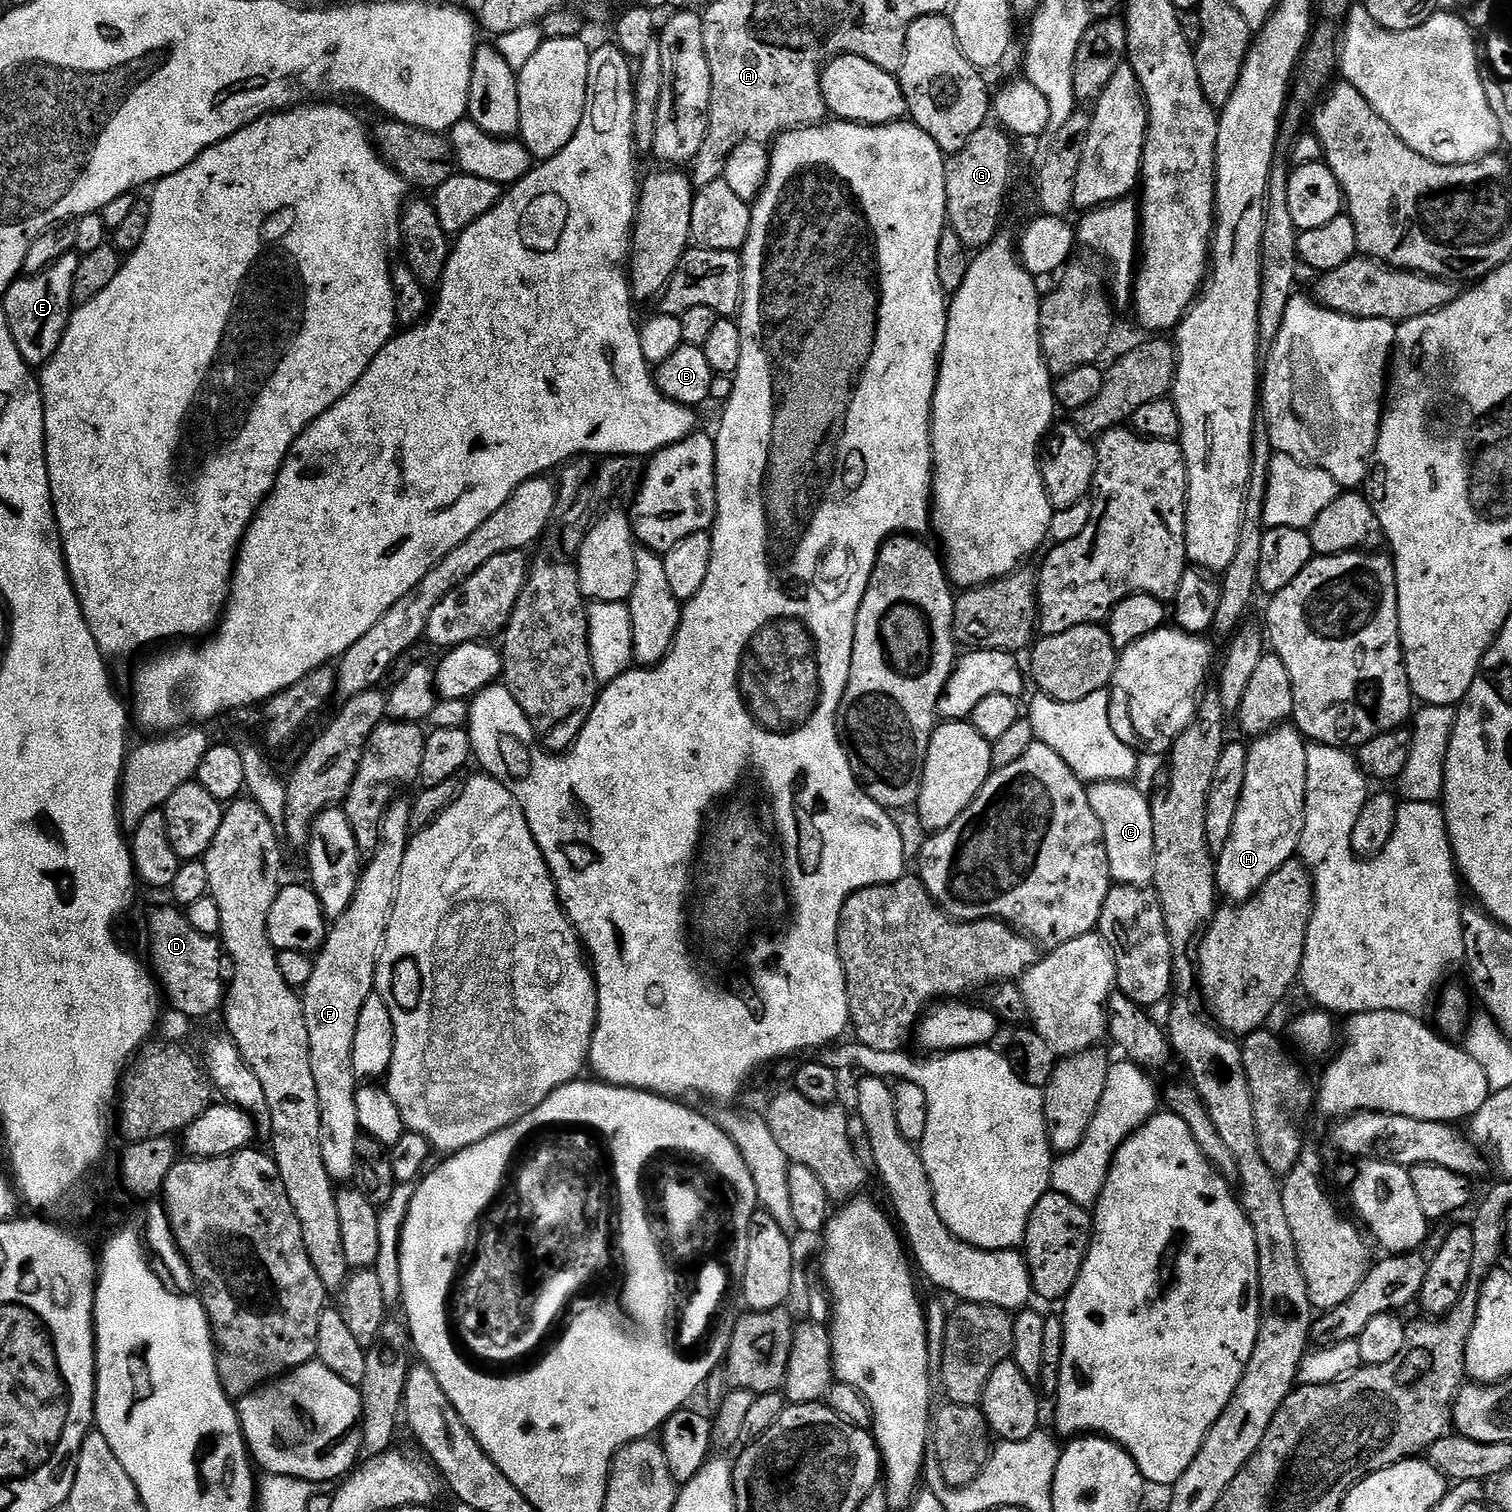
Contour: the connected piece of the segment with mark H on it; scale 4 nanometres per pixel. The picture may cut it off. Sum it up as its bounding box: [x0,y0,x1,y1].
[1215,726,1308,902]

